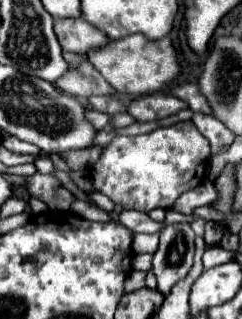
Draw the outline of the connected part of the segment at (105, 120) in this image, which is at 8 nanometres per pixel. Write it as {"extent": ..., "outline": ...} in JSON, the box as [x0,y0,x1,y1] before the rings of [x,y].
{"extent":[89,110,111,130],"outline":[[[91,110],[91,112],[89,112],[89,120],[93,122],[93,126],[95,126],[97,130],[105,130],[107,126],[109,126],[109,130],[111,130],[111,114],[103,114],[103,112]]]}

